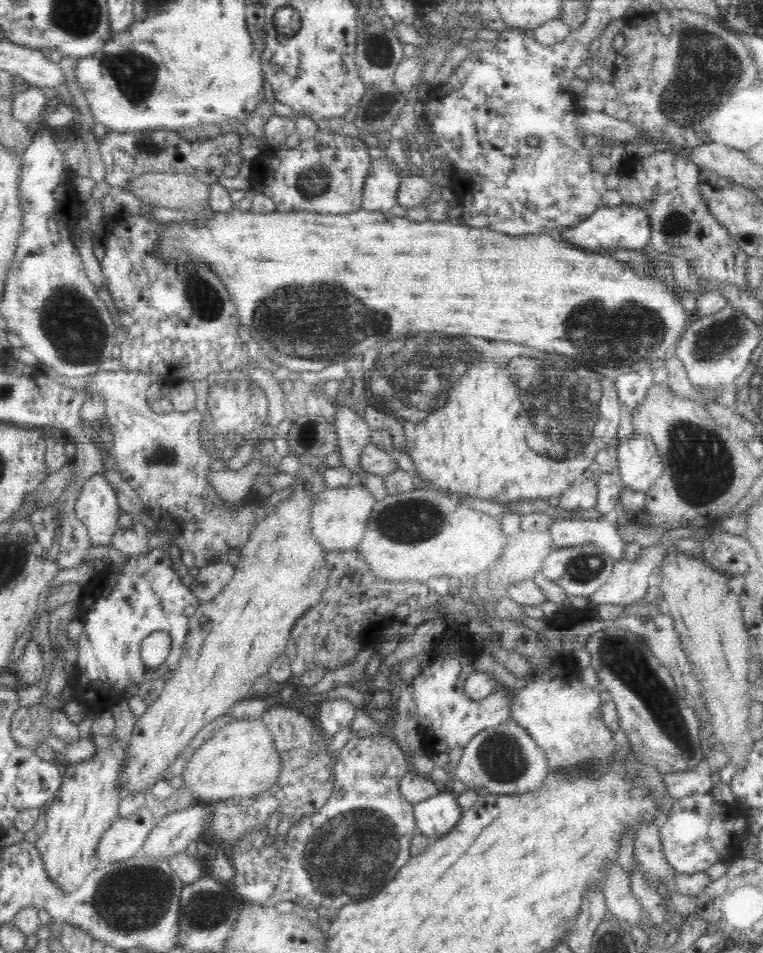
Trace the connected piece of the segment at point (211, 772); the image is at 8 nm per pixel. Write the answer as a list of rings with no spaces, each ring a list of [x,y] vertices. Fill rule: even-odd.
[[[235,719],[193,754],[177,785],[190,801],[211,803],[232,797],[253,797],[266,792],[278,780],[280,762],[272,734],[261,719]]]

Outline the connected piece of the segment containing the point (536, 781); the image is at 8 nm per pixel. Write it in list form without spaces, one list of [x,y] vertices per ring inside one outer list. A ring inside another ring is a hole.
[[[508,720],[498,727],[487,728],[475,734],[468,745],[455,755],[447,777],[464,796],[472,790],[478,794],[516,795],[524,794],[524,792],[534,792],[536,788],[540,788],[550,770],[551,766],[547,760],[546,752],[536,745],[536,742],[532,739],[532,736],[529,736],[528,731],[524,730],[524,727]]]

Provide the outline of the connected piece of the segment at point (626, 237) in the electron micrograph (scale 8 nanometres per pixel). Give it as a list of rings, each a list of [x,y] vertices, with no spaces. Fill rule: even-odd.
[[[623,203],[618,207],[598,208],[591,216],[588,216],[587,220],[557,232],[557,236],[560,240],[588,252],[605,253],[610,248],[651,249],[652,226],[644,210],[636,205]]]

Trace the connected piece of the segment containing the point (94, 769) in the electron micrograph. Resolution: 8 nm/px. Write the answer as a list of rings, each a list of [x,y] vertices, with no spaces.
[[[109,728],[92,731],[89,735],[96,745],[96,756],[92,760],[84,762],[63,764],[63,781],[58,794],[42,810],[42,829],[31,837],[42,857],[46,874],[64,893],[76,890],[97,867],[95,852],[98,841],[119,818],[118,803],[123,795],[119,778],[125,761],[128,760],[125,742],[112,735]]]

